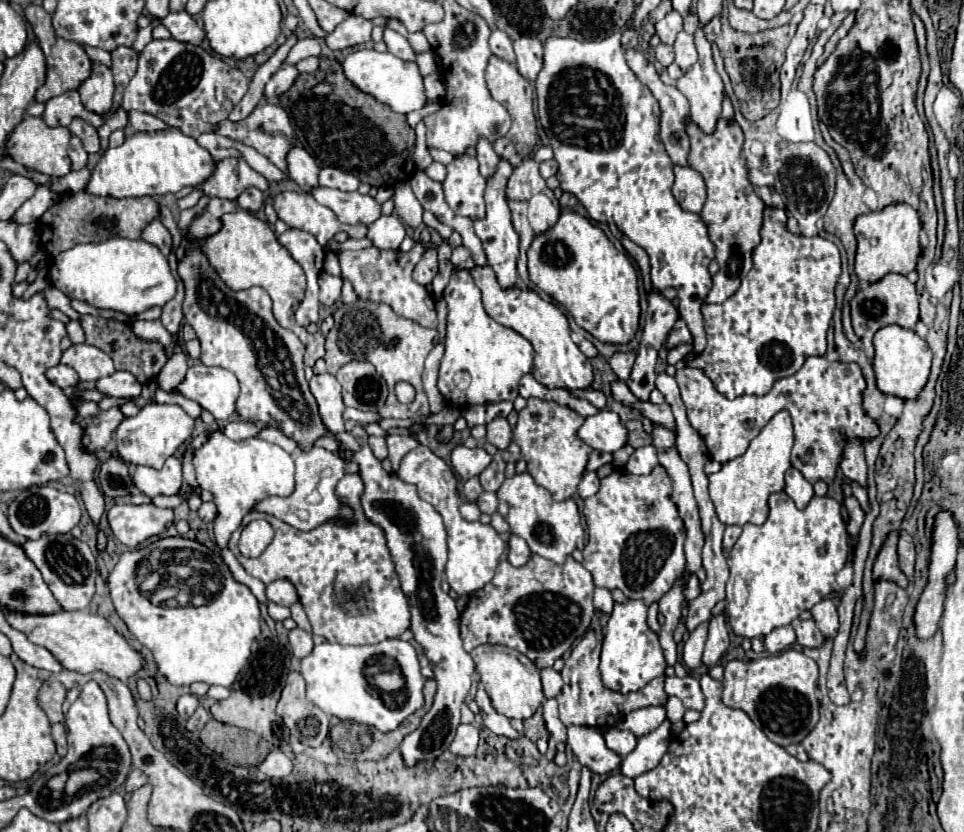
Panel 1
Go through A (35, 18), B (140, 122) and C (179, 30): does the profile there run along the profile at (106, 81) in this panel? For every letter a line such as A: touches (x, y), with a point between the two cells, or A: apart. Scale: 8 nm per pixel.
A: touches (86, 77)
B: apart
C: apart

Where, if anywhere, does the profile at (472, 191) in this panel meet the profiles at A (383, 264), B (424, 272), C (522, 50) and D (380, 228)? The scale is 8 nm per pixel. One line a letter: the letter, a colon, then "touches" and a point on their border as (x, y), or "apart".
A: apart
B: apart
C: apart
D: apart

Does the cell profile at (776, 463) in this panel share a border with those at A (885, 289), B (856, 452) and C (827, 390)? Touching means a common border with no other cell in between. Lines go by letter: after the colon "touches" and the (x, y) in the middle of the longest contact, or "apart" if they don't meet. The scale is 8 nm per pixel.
A: apart
B: apart
C: touches (761, 430)

